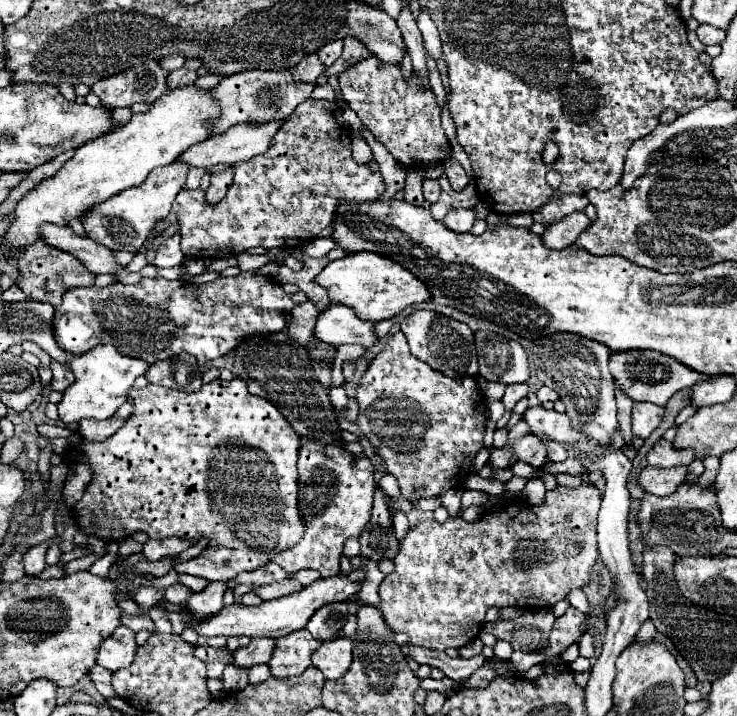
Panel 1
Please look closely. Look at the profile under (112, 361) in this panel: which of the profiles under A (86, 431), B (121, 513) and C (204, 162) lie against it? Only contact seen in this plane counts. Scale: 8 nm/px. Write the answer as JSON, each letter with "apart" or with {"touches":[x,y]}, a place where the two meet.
{"A":{"touches":[94,419]},"B":{"touches":[127,391]},"C":"apart"}

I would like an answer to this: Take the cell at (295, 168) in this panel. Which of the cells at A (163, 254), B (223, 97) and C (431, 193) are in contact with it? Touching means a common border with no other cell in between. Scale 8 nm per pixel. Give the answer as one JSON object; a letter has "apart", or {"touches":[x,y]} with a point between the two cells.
{"A":{"touches":[180,244]},"B":{"touches":[295,109]},"C":"apart"}

